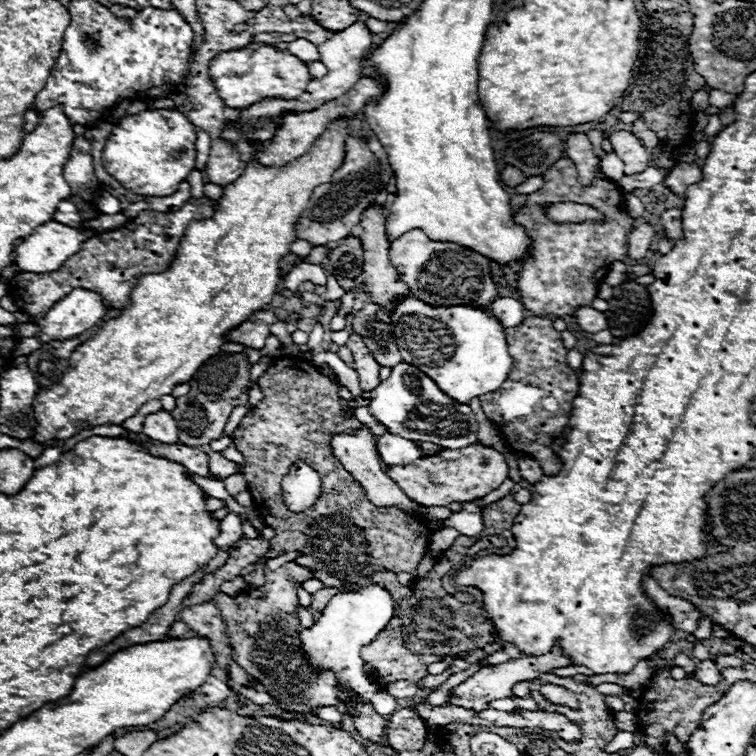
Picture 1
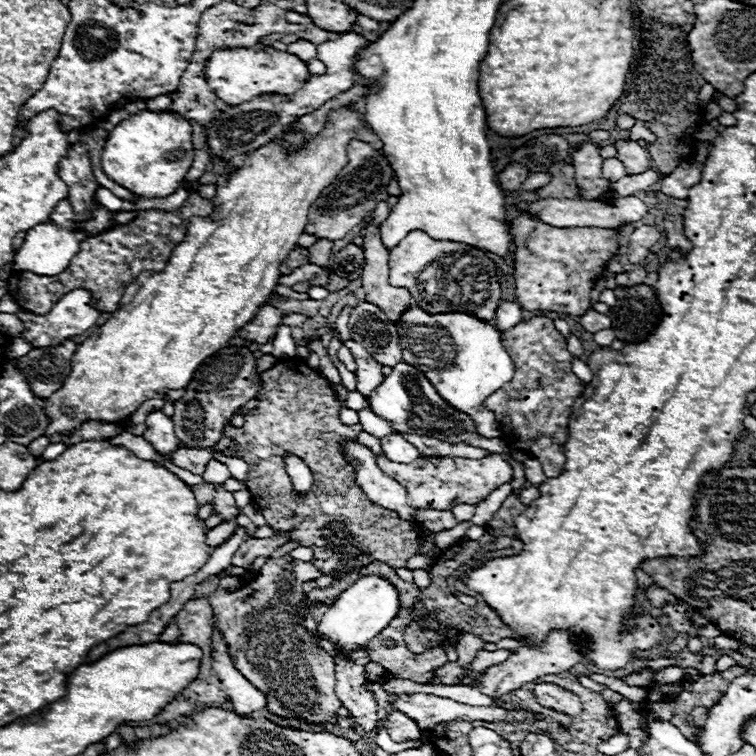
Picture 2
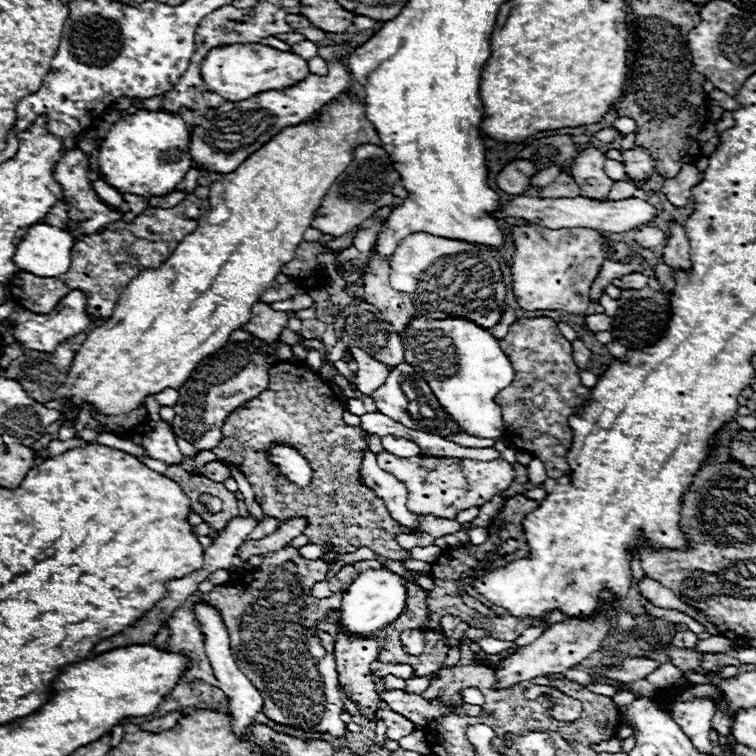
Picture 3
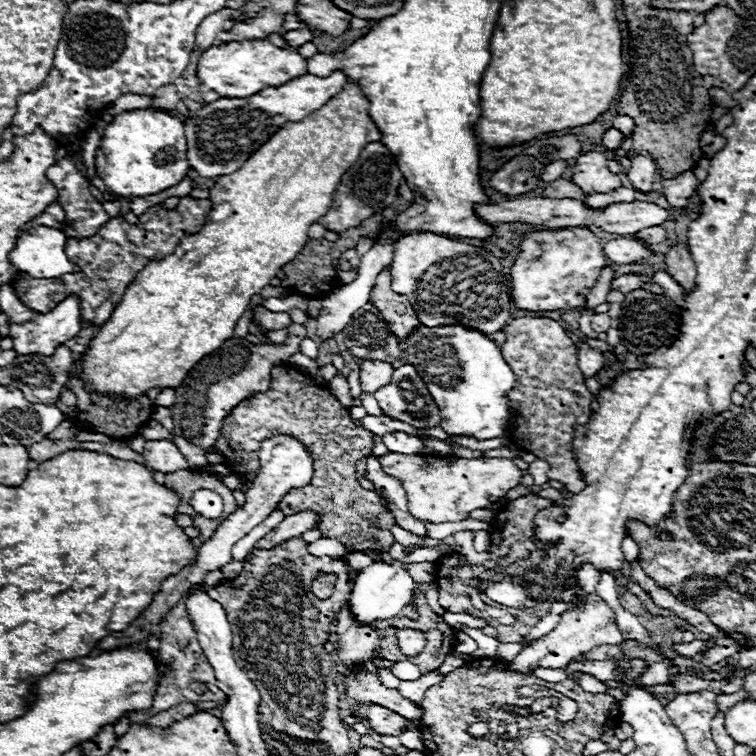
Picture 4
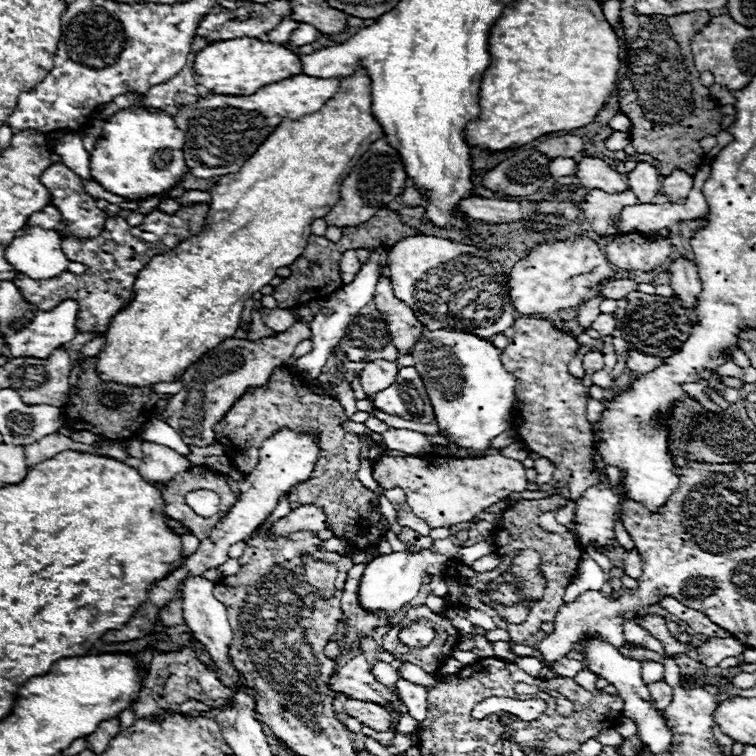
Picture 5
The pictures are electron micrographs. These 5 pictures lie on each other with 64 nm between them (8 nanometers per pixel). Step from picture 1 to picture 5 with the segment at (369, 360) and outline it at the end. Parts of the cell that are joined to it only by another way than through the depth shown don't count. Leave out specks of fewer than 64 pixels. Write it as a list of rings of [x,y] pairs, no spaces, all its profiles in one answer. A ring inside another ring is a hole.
[[[388,360],[366,362],[364,370],[360,372],[360,382],[364,392],[372,396],[374,392],[380,392],[382,388],[394,384],[396,372],[398,372],[398,366],[394,362],[388,362]]]

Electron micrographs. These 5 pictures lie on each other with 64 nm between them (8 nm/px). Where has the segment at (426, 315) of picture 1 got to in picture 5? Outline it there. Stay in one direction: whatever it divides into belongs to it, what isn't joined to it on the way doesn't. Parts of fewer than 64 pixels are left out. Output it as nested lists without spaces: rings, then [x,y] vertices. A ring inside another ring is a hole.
[[[426,330],[412,350],[414,368],[422,376],[442,436],[472,450],[488,450],[488,442],[512,426],[514,376],[504,368],[500,350],[488,340],[460,330]]]

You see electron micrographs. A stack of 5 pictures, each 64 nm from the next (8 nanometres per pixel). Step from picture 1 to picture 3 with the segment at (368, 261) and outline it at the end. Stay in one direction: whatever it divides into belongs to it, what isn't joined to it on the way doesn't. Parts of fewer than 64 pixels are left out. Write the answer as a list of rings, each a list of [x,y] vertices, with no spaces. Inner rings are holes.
[[[370,256],[368,270],[364,274],[364,300],[374,304],[390,324],[394,324],[396,332],[402,332],[402,328],[408,324],[408,320],[414,316],[414,304],[412,298],[406,292],[392,290],[388,284],[388,260],[380,256]]]

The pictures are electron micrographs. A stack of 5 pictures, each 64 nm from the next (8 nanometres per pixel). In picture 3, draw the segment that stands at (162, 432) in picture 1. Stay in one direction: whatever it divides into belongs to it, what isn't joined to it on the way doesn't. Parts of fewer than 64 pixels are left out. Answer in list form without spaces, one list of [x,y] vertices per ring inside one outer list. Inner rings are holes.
[[[148,396],[145,400],[145,406],[148,410],[146,418],[147,425],[152,426],[150,434],[142,436],[142,446],[146,448],[150,458],[164,460],[166,464],[180,464],[182,454],[176,446],[176,436],[172,428],[160,418],[158,414],[158,404],[154,404],[154,396]]]

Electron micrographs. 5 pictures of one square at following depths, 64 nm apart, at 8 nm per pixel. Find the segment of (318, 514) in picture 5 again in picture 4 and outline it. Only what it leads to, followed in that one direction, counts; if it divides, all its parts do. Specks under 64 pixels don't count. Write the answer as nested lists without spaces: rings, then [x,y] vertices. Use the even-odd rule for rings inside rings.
[[[298,512],[294,516],[286,516],[272,532],[268,532],[262,540],[254,544],[254,548],[272,550],[274,546],[280,546],[282,542],[296,538],[304,534],[306,530],[312,530],[316,526],[316,514],[314,512]]]

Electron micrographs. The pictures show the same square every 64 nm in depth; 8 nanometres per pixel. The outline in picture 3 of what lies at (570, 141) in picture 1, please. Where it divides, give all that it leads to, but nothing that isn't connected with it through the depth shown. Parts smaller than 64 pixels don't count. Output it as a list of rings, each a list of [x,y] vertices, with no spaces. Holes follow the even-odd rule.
[[[594,146],[578,152],[572,164],[572,176],[580,186],[580,196],[600,200],[604,198],[604,194],[610,192],[614,180],[606,176],[604,160],[606,156]]]

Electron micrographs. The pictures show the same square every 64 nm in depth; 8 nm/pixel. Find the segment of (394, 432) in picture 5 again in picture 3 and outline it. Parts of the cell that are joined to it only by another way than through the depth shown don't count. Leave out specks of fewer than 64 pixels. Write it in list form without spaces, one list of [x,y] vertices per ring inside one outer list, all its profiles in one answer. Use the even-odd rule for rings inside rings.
[[[384,436],[382,438],[382,446],[386,452],[394,454],[396,458],[412,458],[412,456],[420,456],[420,448],[404,438],[398,436]]]

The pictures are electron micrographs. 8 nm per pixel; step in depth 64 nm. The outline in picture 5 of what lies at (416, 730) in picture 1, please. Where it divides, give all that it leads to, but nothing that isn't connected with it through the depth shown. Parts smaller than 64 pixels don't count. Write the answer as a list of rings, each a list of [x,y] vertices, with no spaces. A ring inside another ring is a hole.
[[[348,698],[344,710],[346,710],[346,714],[354,716],[356,720],[360,720],[362,724],[370,726],[376,732],[388,732],[392,722],[394,722],[394,716],[386,708],[382,708],[378,704],[372,704],[372,702],[362,702],[362,700]]]

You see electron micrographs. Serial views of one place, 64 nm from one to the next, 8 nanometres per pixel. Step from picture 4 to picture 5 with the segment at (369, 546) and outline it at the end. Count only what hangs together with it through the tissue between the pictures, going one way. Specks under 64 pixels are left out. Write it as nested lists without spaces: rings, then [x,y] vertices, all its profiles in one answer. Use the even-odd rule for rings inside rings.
[[[280,366],[272,372],[272,378],[266,388],[252,388],[230,408],[230,412],[218,422],[218,442],[224,446],[224,452],[228,454],[234,468],[248,474],[256,466],[256,454],[260,448],[260,442],[264,438],[270,438],[280,428],[290,428],[296,432],[308,432],[314,438],[318,438],[318,462],[316,468],[304,484],[298,484],[290,490],[288,502],[290,510],[300,508],[304,504],[314,504],[324,510],[326,514],[326,528],[334,532],[336,538],[346,540],[350,546],[364,550],[368,546],[378,546],[380,540],[386,536],[384,530],[388,520],[380,514],[376,506],[376,494],[362,486],[362,482],[356,478],[358,472],[358,456],[362,450],[362,440],[358,434],[346,432],[342,424],[346,422],[344,408],[338,400],[314,394],[304,386],[302,376],[298,376],[294,370]]]

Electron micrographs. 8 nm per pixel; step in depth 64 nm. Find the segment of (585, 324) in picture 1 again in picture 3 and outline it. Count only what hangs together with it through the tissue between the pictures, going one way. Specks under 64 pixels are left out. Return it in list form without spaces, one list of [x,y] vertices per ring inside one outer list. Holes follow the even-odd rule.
[[[592,314],[586,318],[586,326],[596,334],[602,330],[610,330],[612,328],[612,318],[606,314]]]

